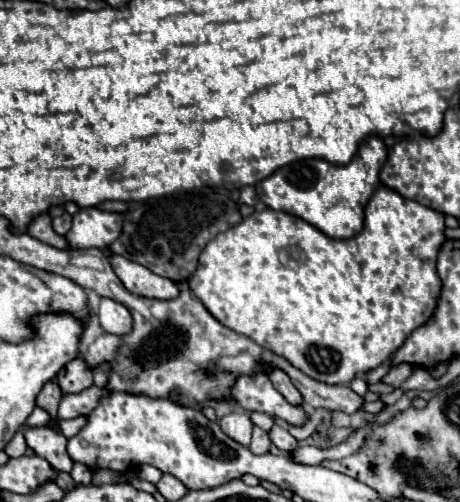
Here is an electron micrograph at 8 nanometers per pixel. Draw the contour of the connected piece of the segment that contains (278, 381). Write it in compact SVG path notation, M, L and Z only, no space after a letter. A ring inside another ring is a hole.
M274 367L268 371L268 379L272 381L272 385L290 401L290 403L302 403L302 397L300 397L300 391L292 385L290 377L286 371Z

